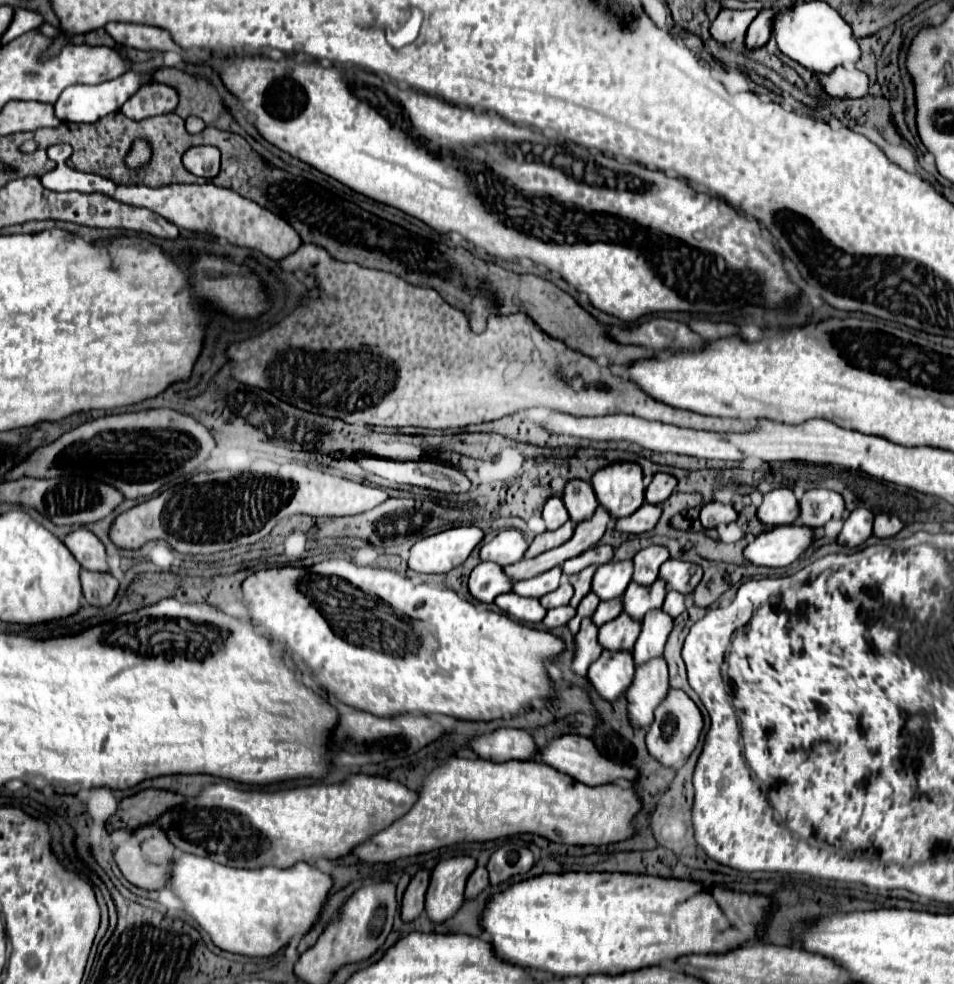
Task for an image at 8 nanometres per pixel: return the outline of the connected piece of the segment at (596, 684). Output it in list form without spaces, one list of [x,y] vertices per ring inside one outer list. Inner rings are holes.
[[[601,653],[601,657],[591,663],[587,679],[593,689],[605,699],[615,701],[631,685],[635,675],[631,653]]]

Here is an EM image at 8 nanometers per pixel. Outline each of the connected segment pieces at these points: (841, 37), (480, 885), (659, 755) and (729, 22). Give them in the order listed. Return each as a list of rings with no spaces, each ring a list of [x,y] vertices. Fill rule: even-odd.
[[[823,1],[801,3],[785,13],[779,13],[779,19],[773,23],[773,37],[781,53],[817,75],[827,75],[843,65],[855,65],[861,59],[861,47],[853,37],[851,27]]]
[[[477,867],[471,877],[467,879],[467,889],[465,889],[465,897],[467,899],[473,899],[477,893],[481,893],[489,883],[489,875],[487,875],[487,869],[485,867]]]
[[[671,689],[665,701],[655,711],[655,721],[645,737],[647,749],[651,757],[657,759],[663,767],[675,767],[681,759],[687,759],[693,753],[701,729],[703,729],[703,717],[699,707],[685,693],[677,693],[677,689]]]
[[[723,7],[717,19],[711,23],[711,35],[721,43],[733,43],[735,39],[745,37],[749,23],[757,17],[755,9],[729,9]]]

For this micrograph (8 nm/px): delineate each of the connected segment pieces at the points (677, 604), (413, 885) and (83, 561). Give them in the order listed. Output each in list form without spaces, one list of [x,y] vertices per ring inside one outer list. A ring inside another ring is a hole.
[[[669,591],[667,597],[665,597],[665,603],[663,603],[663,611],[671,617],[677,617],[681,611],[685,609],[685,603],[683,603],[683,595],[681,593],[673,593]]]
[[[429,869],[417,871],[417,875],[411,879],[405,895],[403,895],[403,905],[401,905],[401,917],[403,921],[415,919],[423,909],[425,909],[425,893],[429,887]]]
[[[79,527],[67,533],[63,543],[71,551],[71,555],[79,561],[81,567],[93,571],[109,571],[105,561],[105,547],[89,529]]]

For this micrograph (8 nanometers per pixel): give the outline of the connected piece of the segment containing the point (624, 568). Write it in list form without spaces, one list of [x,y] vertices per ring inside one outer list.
[[[617,561],[617,563],[605,563],[597,567],[593,575],[593,593],[601,601],[609,599],[621,599],[627,585],[631,583],[633,563],[631,561]]]

